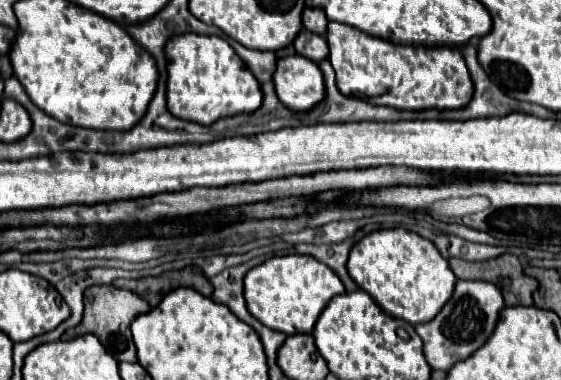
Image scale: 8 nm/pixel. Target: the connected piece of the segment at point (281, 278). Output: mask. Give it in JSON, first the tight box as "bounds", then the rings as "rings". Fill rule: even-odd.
{"bounds":[245,254,343,336],"rings":[[[301,254],[269,258],[267,262],[251,268],[245,276],[245,302],[251,316],[255,316],[267,328],[285,332],[289,336],[311,334],[327,302],[343,292],[343,282],[329,266],[315,260],[313,256]]]}

